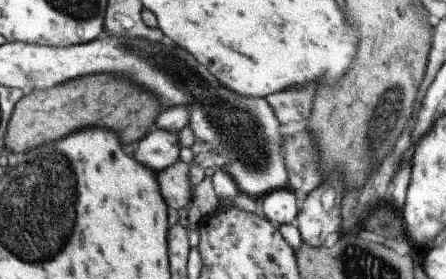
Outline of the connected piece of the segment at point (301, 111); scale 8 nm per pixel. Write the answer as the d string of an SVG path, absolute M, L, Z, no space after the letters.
M301 86L301 88L287 88L281 92L273 92L265 96L263 100L275 110L275 118L285 122L299 122L305 120L311 106L311 96L315 92L315 86Z

